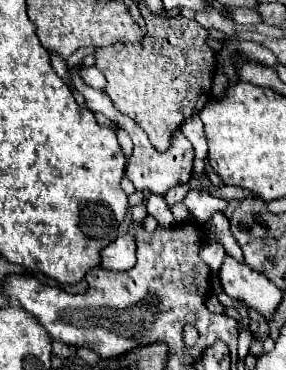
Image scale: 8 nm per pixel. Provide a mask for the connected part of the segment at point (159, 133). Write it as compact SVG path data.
M183 16L171 20L149 20L149 34L147 40L141 44L111 44L107 48L95 50L95 66L105 74L107 86L105 94L111 98L113 106L133 118L149 136L153 148L165 150L169 148L171 132L175 132L185 118L197 114L209 100L213 74L215 74L215 54L207 44L207 30L201 28L195 20L187 20Z

